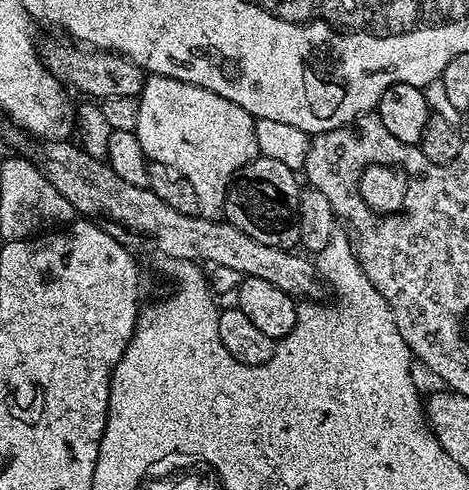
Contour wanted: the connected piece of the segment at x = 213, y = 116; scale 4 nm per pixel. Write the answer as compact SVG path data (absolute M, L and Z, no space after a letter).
M147 75L142 93L137 96L138 117L134 133L144 150L147 161L172 166L172 170L180 170L188 182L196 190L198 210L207 220L216 220L223 215L226 207L226 191L230 179L244 165L259 155L258 139L254 129L255 117L244 110L244 106L236 106L236 102L228 102L228 98L220 98L220 94L212 94L204 86L196 86L192 82L180 82L167 76Z

